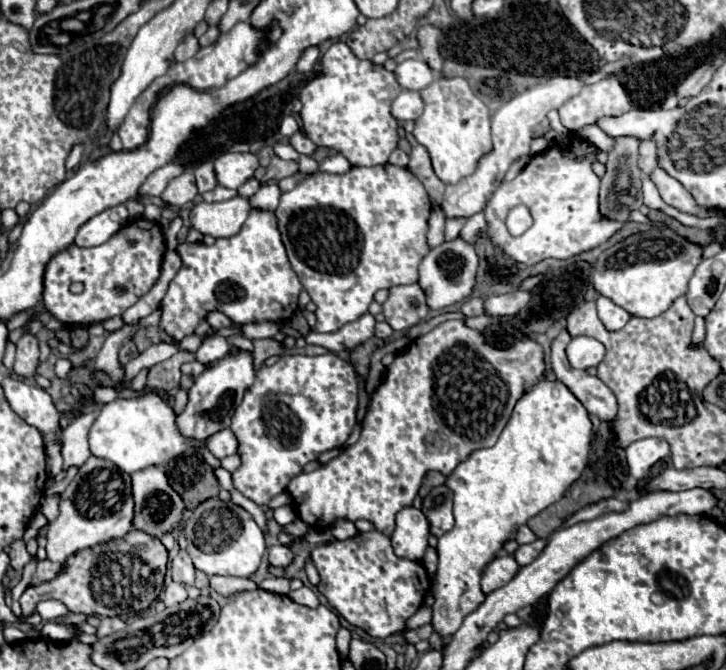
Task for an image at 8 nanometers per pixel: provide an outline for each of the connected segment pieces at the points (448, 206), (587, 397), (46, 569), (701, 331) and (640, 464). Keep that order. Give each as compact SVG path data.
M553 76L547 84L539 84L533 88L527 88L523 94L515 96L513 100L509 100L507 104L503 104L493 116L491 116L491 136L493 136L493 148L491 152L487 152L485 156L481 156L477 170L463 178L457 184L449 184L445 188L445 196L443 196L443 212L445 218L471 218L477 212L483 212L487 202L491 200L491 194L499 188L499 184L503 182L509 166L521 156L521 154L529 154L529 144L531 144L531 134L535 130L535 126L547 116L549 110L553 108L561 108L563 102L567 102L569 98L573 98L575 94L579 94L579 90L583 88L581 80L577 78L567 78L567 76Z
M565 330L553 340L551 368L557 376L557 380L561 380L573 392L573 396L585 406L587 412L591 412L593 416L607 420L611 424L615 418L615 410L617 410L615 394L597 376L591 376L583 370L575 370L569 366L569 360L565 354L569 340L571 340L571 336Z
M43 560L43 562L37 564L37 572L35 572L35 576L31 578L29 586L39 586L39 584L43 584L43 582L49 582L49 580L53 580L55 576L63 574L65 570L67 570L67 564L65 564L65 562Z
M696 316L695 320L697 320L697 322L694 323L695 326L691 342L693 342L695 346L703 346L703 340L705 340L705 322L703 322L699 316Z
M643 438L639 442L633 442L625 452L629 474L635 480L647 478L657 462L665 462L671 458L671 448L665 438Z

